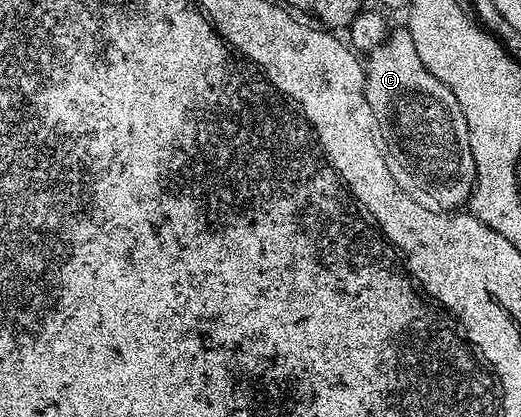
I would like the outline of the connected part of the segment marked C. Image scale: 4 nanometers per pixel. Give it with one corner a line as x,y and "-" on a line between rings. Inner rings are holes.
408,28
390,29
382,44
374,47
368,58
363,66
365,72
363,102
364,105
369,105
369,110
377,121
387,172
391,172
402,195
423,208
438,212
453,212
464,207
473,192
477,173
475,160
471,156
467,120
463,116
463,108
459,108
459,100
455,100
447,84
443,84
435,76
431,76
431,72
427,72
423,60
419,60
419,52
415,52
415,40
411,40

